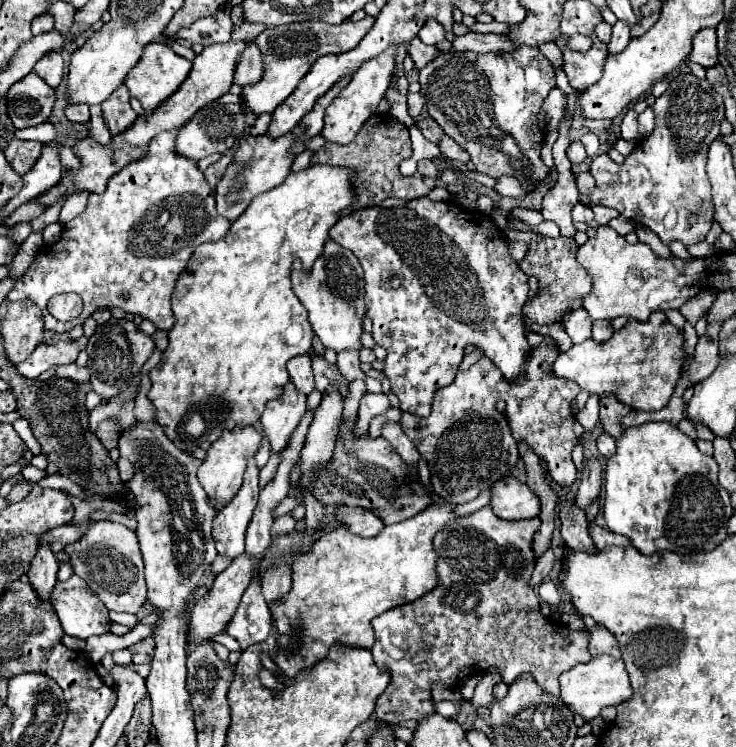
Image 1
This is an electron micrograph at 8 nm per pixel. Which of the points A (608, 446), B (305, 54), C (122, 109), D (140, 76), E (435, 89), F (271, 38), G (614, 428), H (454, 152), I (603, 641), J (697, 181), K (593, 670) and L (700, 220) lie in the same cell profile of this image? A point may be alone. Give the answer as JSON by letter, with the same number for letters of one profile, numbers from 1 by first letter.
{"A":1,"B":2,"C":3,"D":4,"E":5,"F":2,"G":6,"H":7,"I":8,"J":9,"K":10,"L":9}

